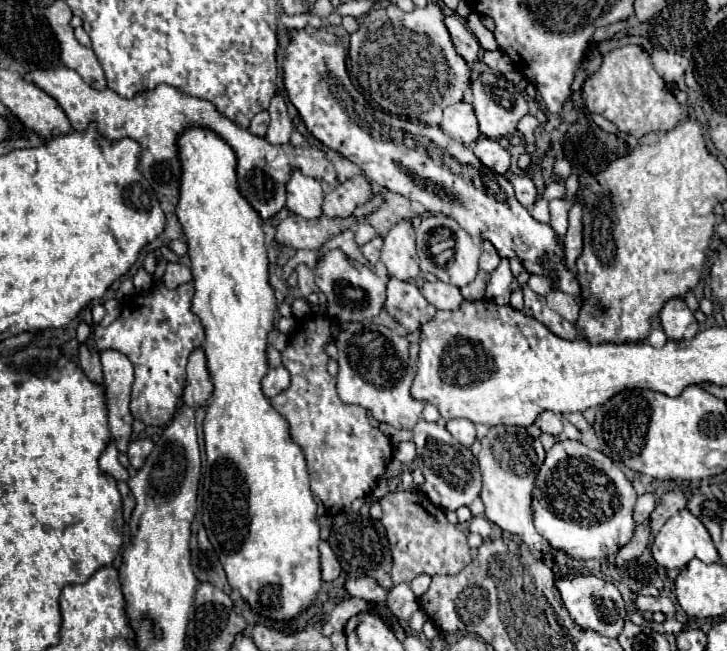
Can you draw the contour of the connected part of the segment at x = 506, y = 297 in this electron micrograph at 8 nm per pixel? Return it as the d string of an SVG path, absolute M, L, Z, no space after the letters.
M502 259L498 269L490 273L488 285L486 285L486 299L498 303L498 305L508 305L510 301L510 285L514 281L514 275L508 267L508 259Z

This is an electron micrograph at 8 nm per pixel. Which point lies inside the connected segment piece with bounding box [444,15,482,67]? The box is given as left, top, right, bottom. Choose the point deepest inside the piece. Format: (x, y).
(467, 46)

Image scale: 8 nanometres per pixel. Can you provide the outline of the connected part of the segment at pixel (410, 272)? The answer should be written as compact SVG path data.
M410 219L396 223L388 235L384 235L382 247L382 263L386 265L392 277L410 281L420 275L418 269L418 253L414 243L414 227Z

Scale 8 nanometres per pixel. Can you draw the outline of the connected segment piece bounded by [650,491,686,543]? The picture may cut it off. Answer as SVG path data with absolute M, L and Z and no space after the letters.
M668 491L660 497L656 509L650 515L650 543L654 541L656 533L666 523L666 519L676 515L684 505L686 505L686 497L680 491Z

